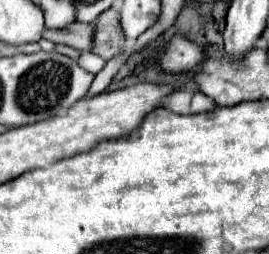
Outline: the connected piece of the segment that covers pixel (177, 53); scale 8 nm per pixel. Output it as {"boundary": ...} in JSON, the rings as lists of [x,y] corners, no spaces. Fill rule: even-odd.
{"boundary":[[[174,37],[166,47],[166,53],[162,55],[160,63],[166,71],[184,71],[184,69],[192,69],[202,59],[204,53],[198,45],[194,45],[184,37]]]}

